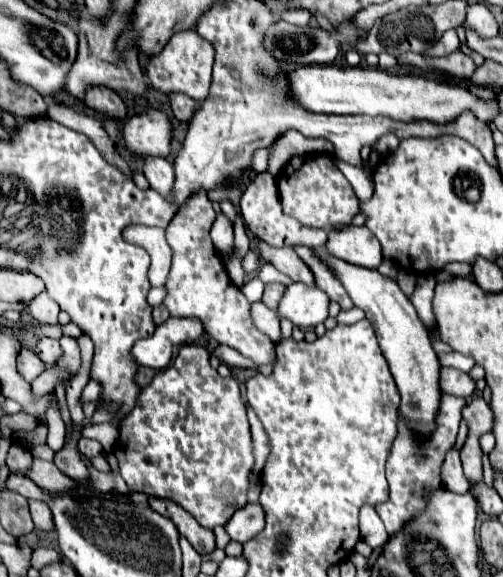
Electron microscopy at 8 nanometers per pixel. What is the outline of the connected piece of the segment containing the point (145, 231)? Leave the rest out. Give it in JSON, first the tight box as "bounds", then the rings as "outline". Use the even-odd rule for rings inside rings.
{"bounds":[124,226,172,286],"outline":[[[132,226],[124,232],[124,238],[132,244],[140,244],[152,258],[150,264],[150,284],[164,286],[170,264],[172,264],[172,248],[166,242],[162,228],[148,228],[148,226]]]}

